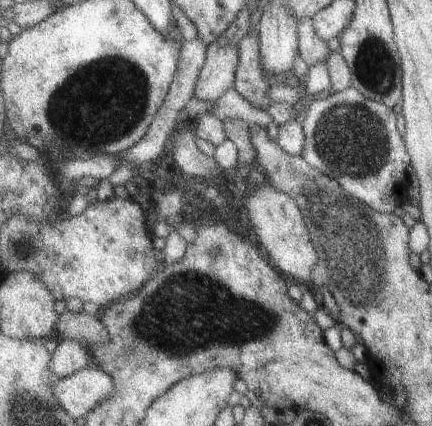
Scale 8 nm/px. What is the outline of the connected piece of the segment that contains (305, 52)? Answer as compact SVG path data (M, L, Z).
M304 17L299 23L299 54L305 64L314 66L319 62L327 62L330 56L330 48L325 40L317 34L312 17Z

